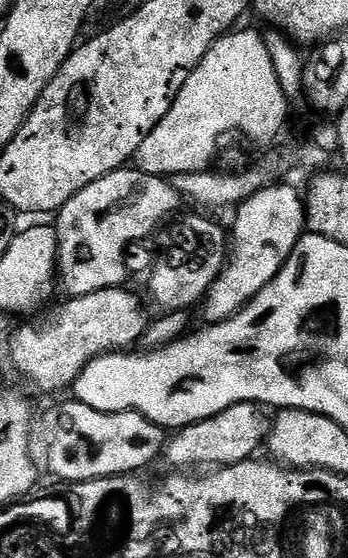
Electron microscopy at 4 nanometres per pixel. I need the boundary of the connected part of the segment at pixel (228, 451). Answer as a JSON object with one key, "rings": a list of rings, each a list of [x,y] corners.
{"rings":[[[240,403],[231,405],[215,417],[180,428],[174,434],[177,436],[168,440],[163,459],[166,459],[173,469],[216,469],[254,458],[267,439],[267,419],[265,423],[264,413],[266,414],[258,404]]]}

